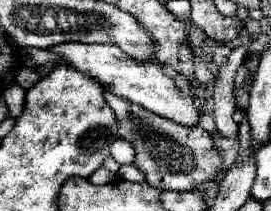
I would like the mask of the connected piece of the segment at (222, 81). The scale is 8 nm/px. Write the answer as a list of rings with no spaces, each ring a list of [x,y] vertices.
[[[237,46],[231,50],[231,54],[227,56],[227,62],[223,68],[219,68],[217,76],[215,76],[215,88],[213,88],[213,102],[215,102],[215,126],[217,130],[225,136],[237,136],[237,124],[233,122],[233,112],[237,110],[233,106],[233,82],[237,76],[239,66],[245,62],[247,56],[247,48],[245,46]]]

